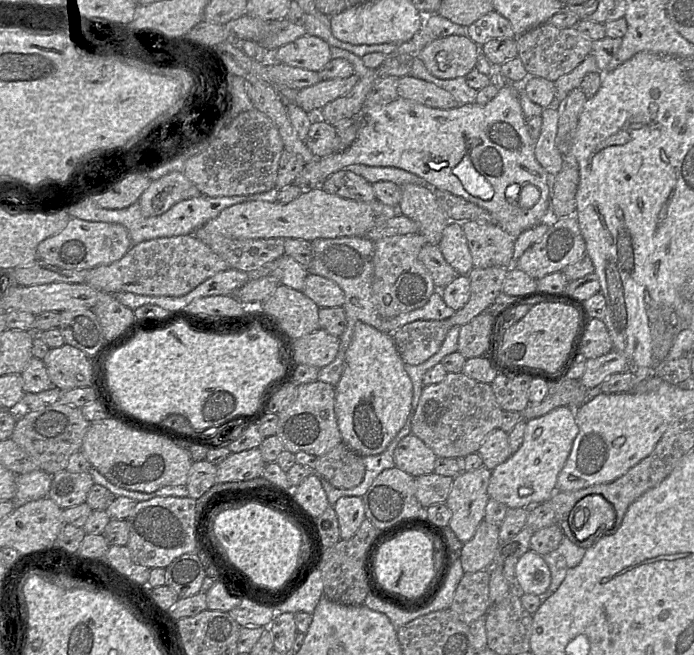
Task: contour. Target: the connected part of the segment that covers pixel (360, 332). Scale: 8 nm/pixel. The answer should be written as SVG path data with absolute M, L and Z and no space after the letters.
M358 321L346 351L344 369L335 386L335 415L342 441L361 456L382 453L404 427L412 408L413 384L405 371L392 334Z

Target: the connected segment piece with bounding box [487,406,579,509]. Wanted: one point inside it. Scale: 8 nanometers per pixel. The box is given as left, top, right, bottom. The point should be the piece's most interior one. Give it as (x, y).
(528, 477)

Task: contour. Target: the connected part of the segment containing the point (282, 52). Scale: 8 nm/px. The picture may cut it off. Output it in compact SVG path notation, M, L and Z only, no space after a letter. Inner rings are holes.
M305 34L278 48L274 52L273 59L289 66L318 72L333 58L331 46L325 40Z

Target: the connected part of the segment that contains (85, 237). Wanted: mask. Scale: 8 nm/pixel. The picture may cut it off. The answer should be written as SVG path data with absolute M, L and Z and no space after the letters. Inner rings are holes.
M70 218L62 231L37 246L37 258L63 269L91 270L120 260L131 247L129 232L121 224Z

